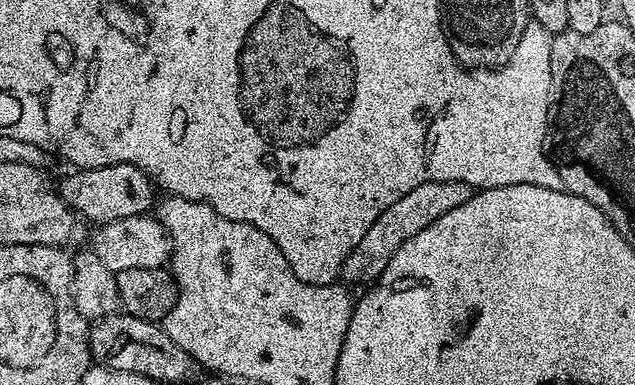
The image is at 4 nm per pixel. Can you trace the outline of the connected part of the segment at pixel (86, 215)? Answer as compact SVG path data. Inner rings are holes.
M113 164L103 168L83 168L71 171L71 176L62 184L60 197L83 221L91 220L94 226L101 226L108 222L116 222L120 218L132 218L149 213L156 204L156 185L146 173L141 172L136 166L131 164Z

